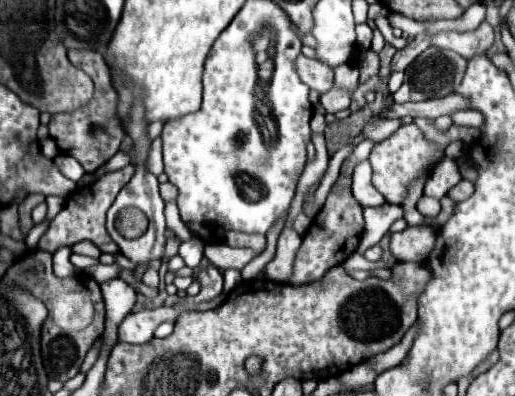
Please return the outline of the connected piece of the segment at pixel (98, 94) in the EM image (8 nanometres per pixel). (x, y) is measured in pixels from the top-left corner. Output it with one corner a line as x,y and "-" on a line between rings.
69,52
69,60
73,66
81,68
85,74
91,76
95,82
95,92
89,104
73,110
73,112
59,112
51,116
49,122
49,136
57,142
61,152
71,154
81,162
87,174
93,174
99,166
103,166
109,158
113,158
119,150
119,144
125,136
121,130
119,118
115,116
115,104
117,104
117,92
111,84
111,70
107,68
103,56
99,52

